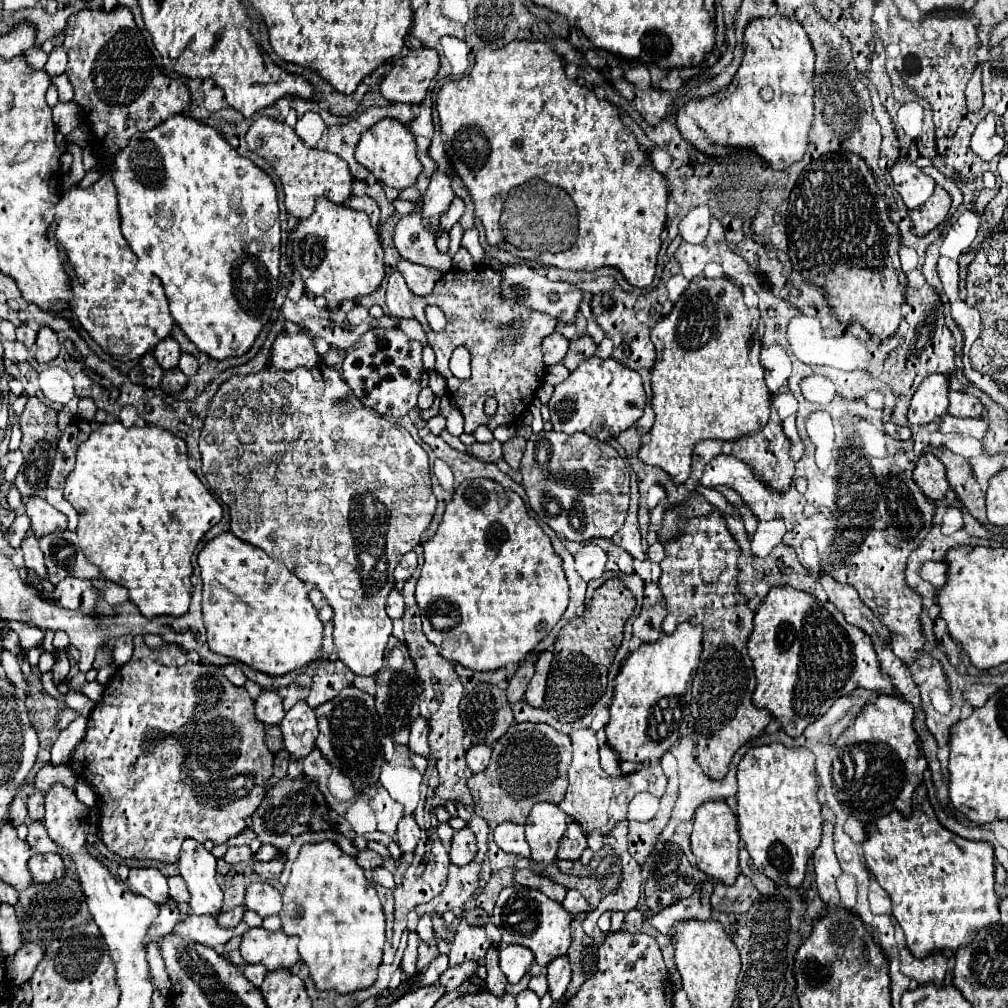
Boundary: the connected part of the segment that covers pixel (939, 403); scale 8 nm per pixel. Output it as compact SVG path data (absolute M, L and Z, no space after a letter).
M945 374L927 376L911 398L909 422L921 426L933 422L935 418L941 418L947 412L947 392L949 378Z

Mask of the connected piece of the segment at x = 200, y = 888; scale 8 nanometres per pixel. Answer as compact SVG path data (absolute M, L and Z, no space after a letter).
M187 838L179 854L179 874L185 878L191 894L191 912L217 916L223 904L223 892L215 882L215 856L197 840Z

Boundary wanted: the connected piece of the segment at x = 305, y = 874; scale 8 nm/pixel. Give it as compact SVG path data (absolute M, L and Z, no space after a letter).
M323 840L315 844L303 844L297 860L291 866L291 878L283 890L281 922L285 934L299 936L301 960L309 966L311 978L317 990L335 990L349 994L371 986L377 980L377 966L381 964L385 944L385 916L377 896L377 890L365 878L363 868L355 856L345 854L337 842Z

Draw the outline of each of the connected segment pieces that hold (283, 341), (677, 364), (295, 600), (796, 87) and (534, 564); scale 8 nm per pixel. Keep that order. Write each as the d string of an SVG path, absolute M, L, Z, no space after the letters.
M281 332L271 346L269 364L275 370L287 370L287 372L299 366L313 368L313 364L319 364L319 354L305 332L297 334Z
M729 278L691 280L689 288L673 304L673 310L663 316L651 330L651 340L657 348L655 366L651 368L651 406L655 412L655 422L649 430L649 442L639 448L641 462L663 468L677 484L681 484L689 478L691 452L699 440L733 440L737 436L753 434L767 424L771 392L765 386L763 366L759 364L761 340L757 336L757 324L757 308L745 306L741 288L737 288Z
M223 532L209 540L197 556L203 580L203 620L207 628L207 644L213 652L231 656L253 670L277 676L287 674L315 660L321 650L323 624L309 600L309 588L285 564L273 562L261 548L247 544L231 532Z
M781 14L773 18L757 18L745 28L745 54L741 68L727 90L721 90L709 98L689 102L677 114L677 128L681 136L691 142L699 152L711 158L725 158L733 150L753 150L771 168L785 170L799 162L809 148L809 132L813 126L813 66L815 52L807 32Z
M477 478L477 480L465 480L461 482L461 486L455 490L451 502L447 504L445 508L445 514L443 514L443 520L439 524L439 530L437 534L423 544L425 548L425 562L423 562L423 568L421 568L421 576L417 580L417 592L415 592L415 598L417 598L417 606L421 610L421 620L423 620L423 632L427 636L429 642L433 642L439 650L439 654L451 662L457 662L457 664L463 664L471 670L495 670L495 668L501 668L501 666L507 666L507 664L517 664L521 662L531 650L535 650L537 642L543 640L549 630L559 622L559 618L563 616L565 608L567 608L567 602L569 602L569 584L567 584L567 576L563 572L563 560L561 556L553 550L553 544L551 544L551 538L543 532L543 528L529 516L523 500L511 492L511 490L505 490L501 484L497 484L495 480L487 480L487 478Z

